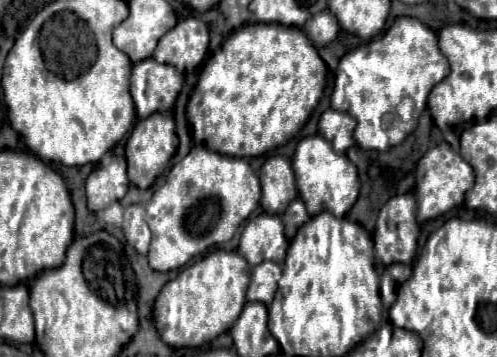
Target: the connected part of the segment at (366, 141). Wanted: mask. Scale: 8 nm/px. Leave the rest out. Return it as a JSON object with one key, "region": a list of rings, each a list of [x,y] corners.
{"region":[[[401,16],[383,36],[361,44],[341,58],[335,71],[331,107],[357,120],[353,136],[363,150],[385,152],[401,144],[417,128],[431,88],[447,72],[447,58],[439,52],[437,34],[417,18]]]}

